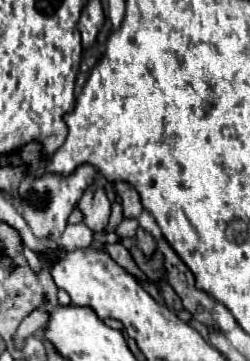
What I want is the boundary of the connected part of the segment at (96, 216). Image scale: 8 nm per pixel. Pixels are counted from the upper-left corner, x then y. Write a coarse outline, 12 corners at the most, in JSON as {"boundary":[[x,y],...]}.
{"boundary":[[97,182],[77,206],[83,224],[93,232],[105,230],[111,202]]}

